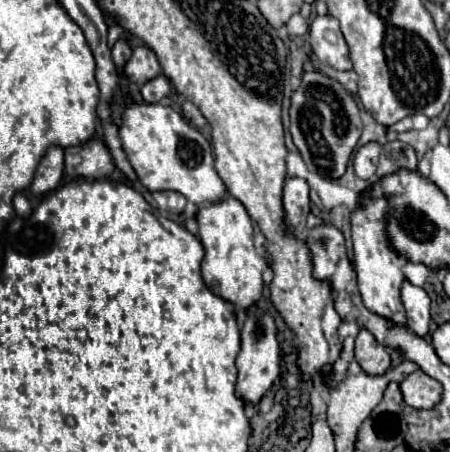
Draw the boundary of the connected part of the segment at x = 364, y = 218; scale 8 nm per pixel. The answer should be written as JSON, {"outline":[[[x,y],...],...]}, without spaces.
{"outline":[[[387,198],[361,200],[351,212],[351,230],[353,230],[353,266],[357,272],[357,286],[363,298],[363,306],[377,316],[405,326],[405,308],[401,304],[401,282],[403,282],[403,264],[405,258],[395,254],[389,248],[385,236],[385,214],[387,214]]]}

